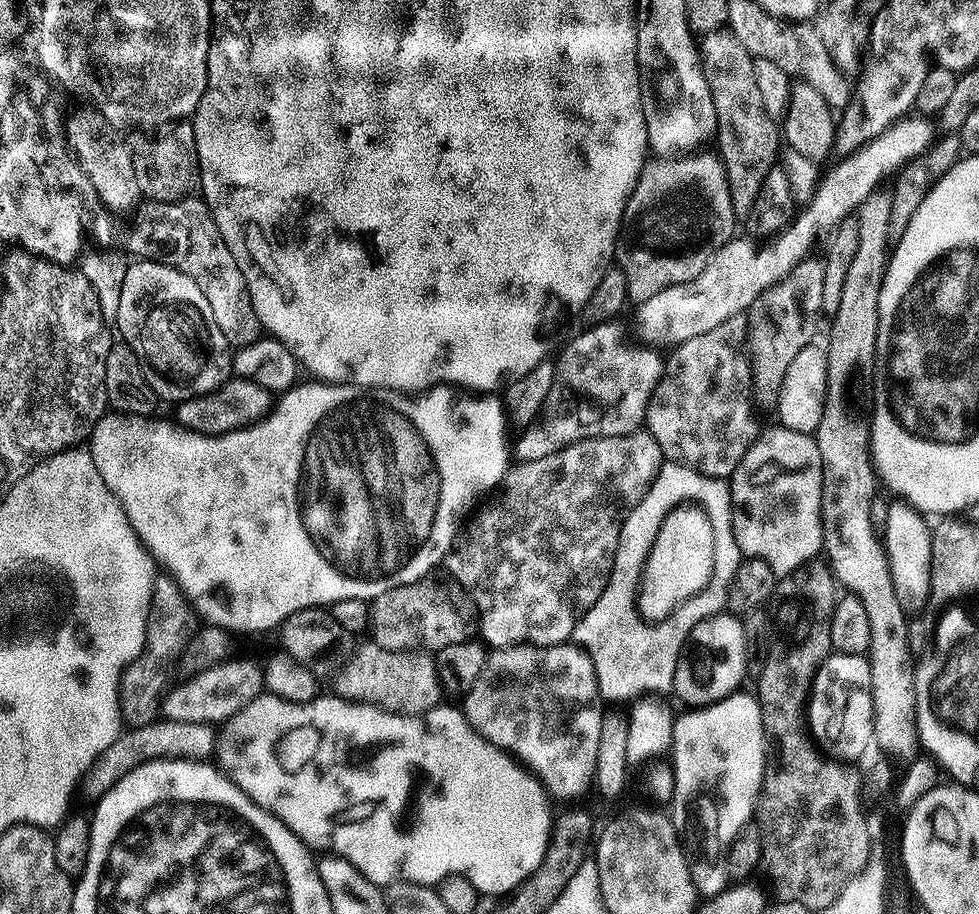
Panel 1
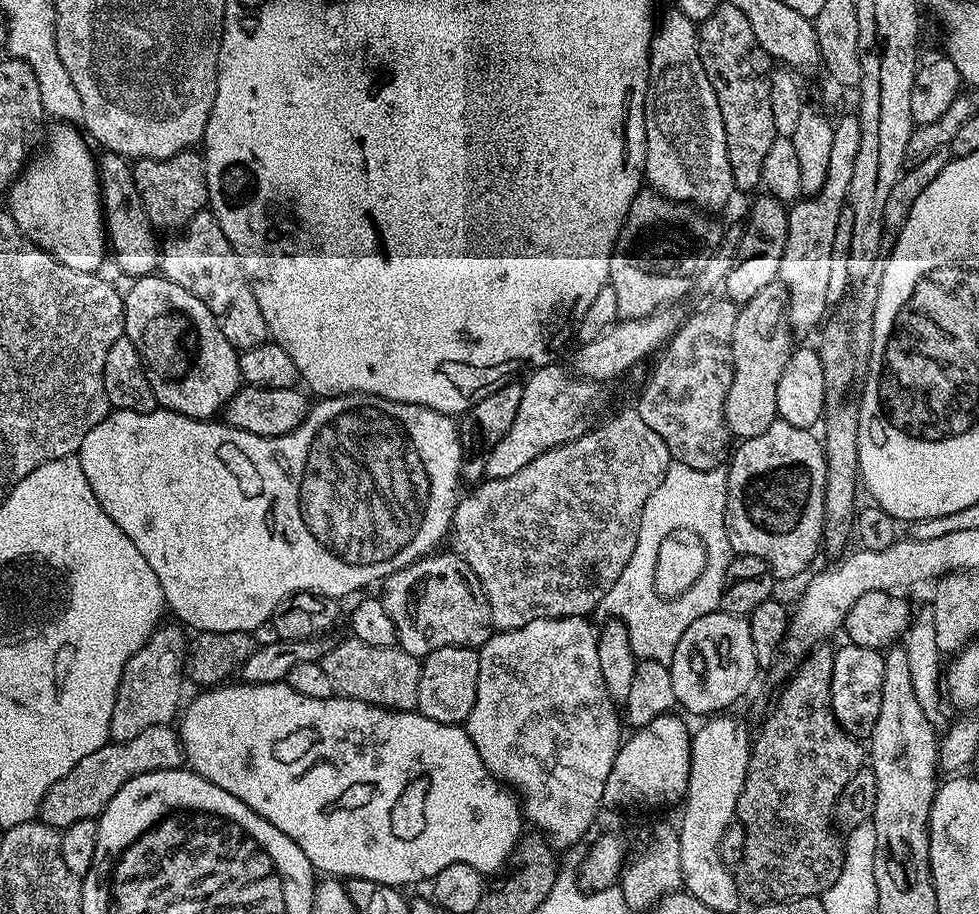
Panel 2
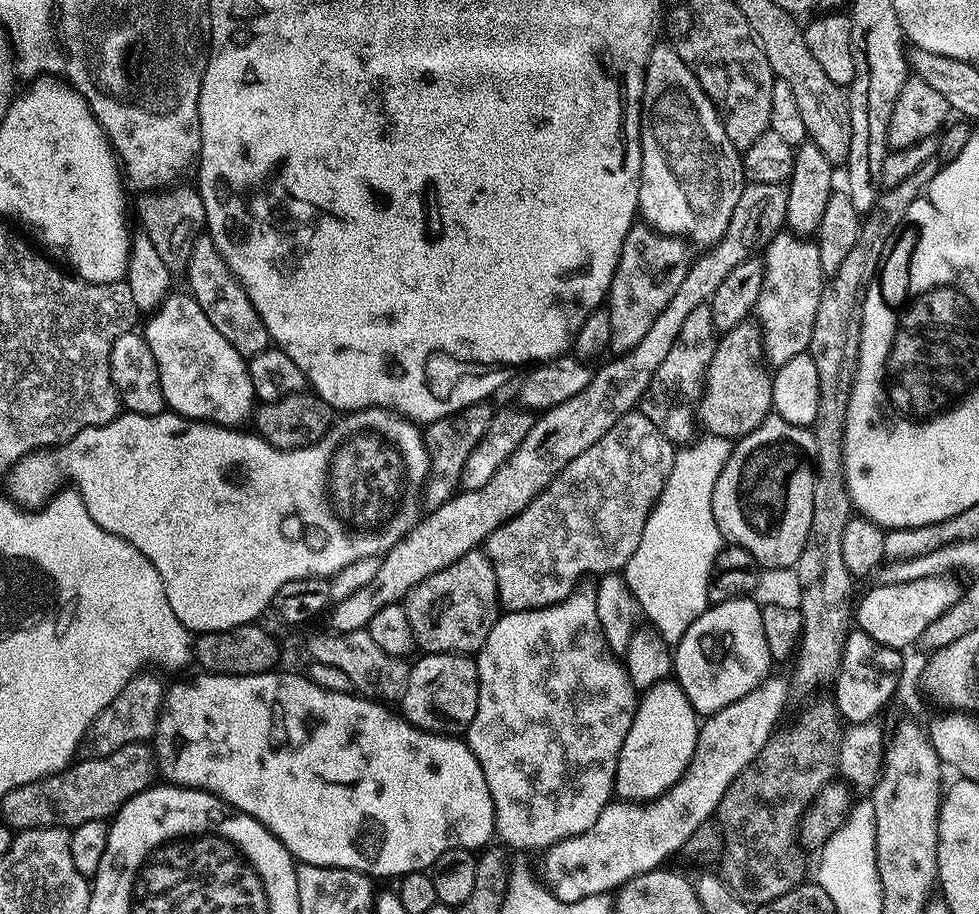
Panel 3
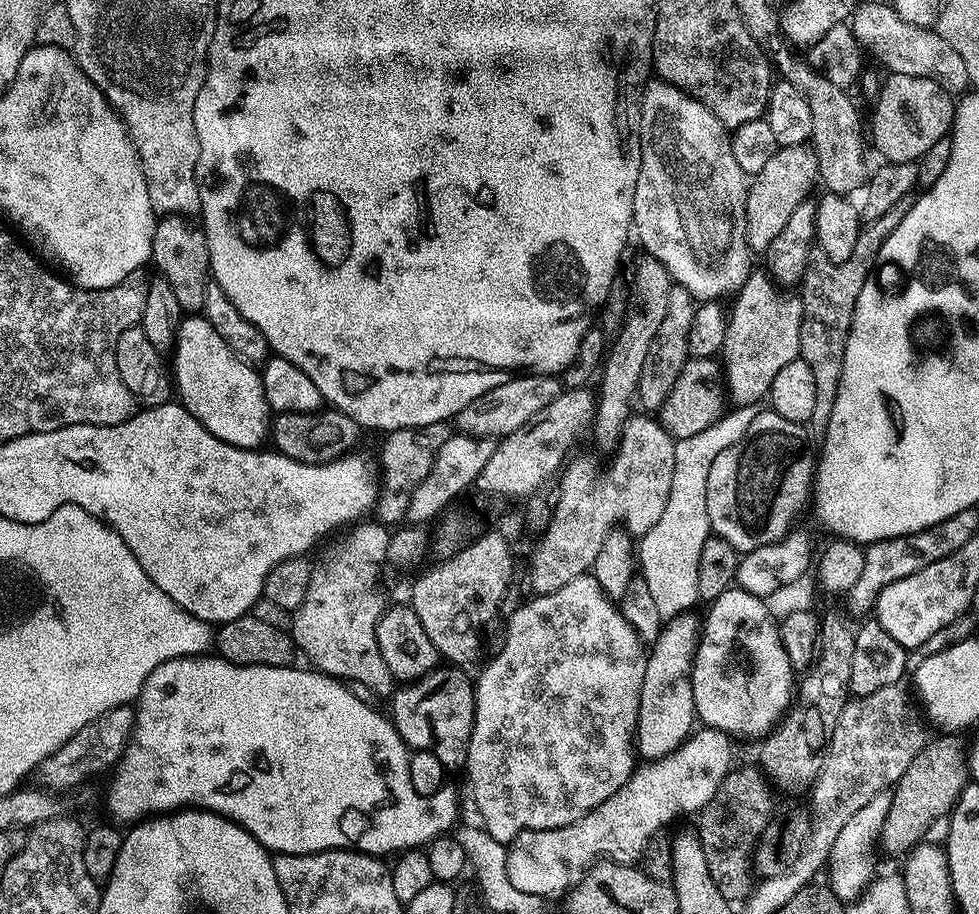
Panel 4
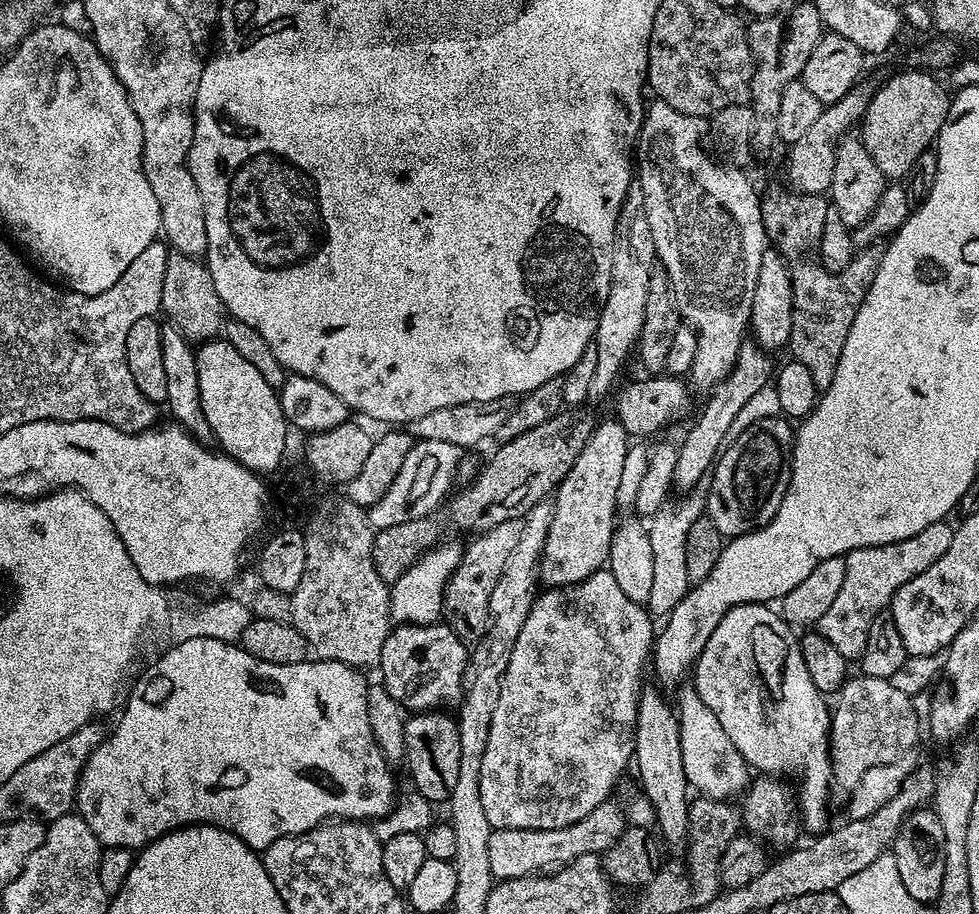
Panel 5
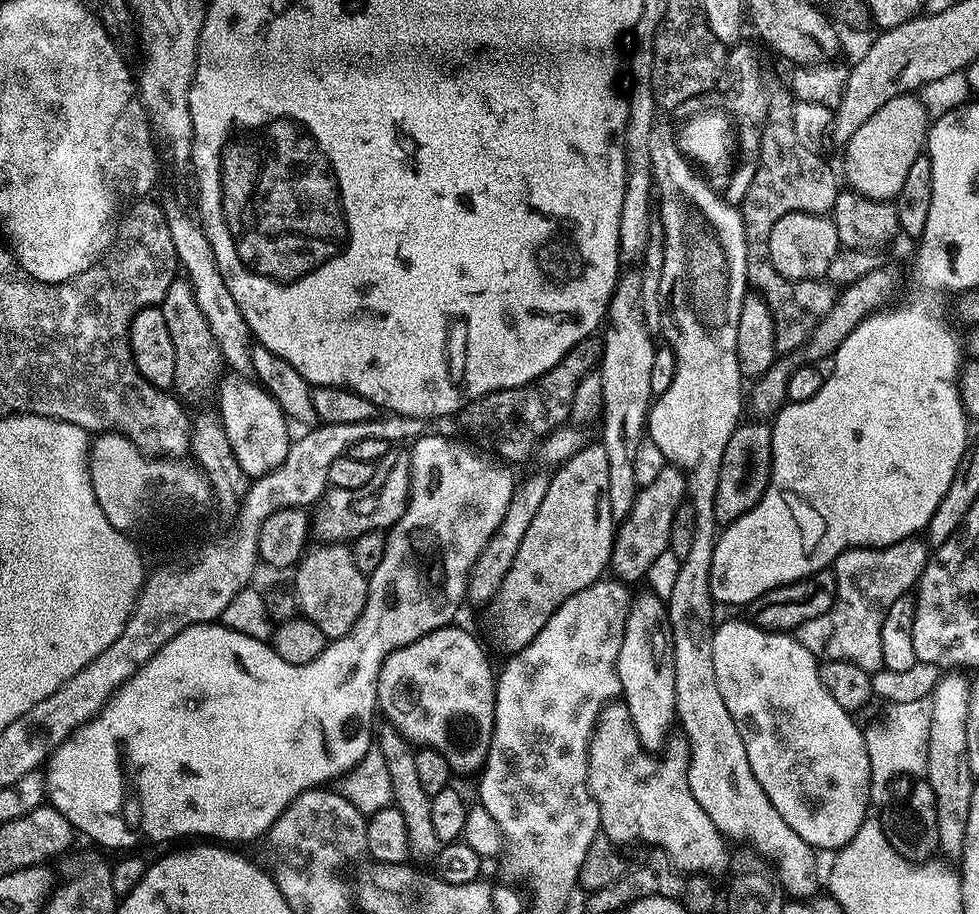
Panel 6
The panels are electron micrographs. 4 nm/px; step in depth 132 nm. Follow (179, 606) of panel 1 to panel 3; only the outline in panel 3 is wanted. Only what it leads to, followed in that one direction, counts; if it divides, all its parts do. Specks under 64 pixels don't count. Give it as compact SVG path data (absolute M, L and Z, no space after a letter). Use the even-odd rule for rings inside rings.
M141 674L130 678L126 686L122 686L122 694L94 718L94 722L86 730L86 734L80 739L79 755L85 760L94 758L106 758L114 754L114 750L122 750L127 744L143 744L155 737L156 723L160 717L160 706L164 701L166 684L163 684L156 676Z

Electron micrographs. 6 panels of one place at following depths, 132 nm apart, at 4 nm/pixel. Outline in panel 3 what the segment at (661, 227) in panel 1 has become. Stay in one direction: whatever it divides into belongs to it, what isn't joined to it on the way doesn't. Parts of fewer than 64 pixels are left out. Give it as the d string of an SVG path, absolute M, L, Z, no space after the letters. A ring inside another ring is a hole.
M643 222L633 223L626 234L626 242L622 242L622 254L618 258L612 285L608 287L606 307L610 314L610 349L613 353L623 354L634 350L638 342L646 338L650 326L654 326L654 318L658 318L658 314L666 310L666 302L674 298L678 286L682 286L682 278L686 278L690 267L688 251L689 247L679 237L665 236Z

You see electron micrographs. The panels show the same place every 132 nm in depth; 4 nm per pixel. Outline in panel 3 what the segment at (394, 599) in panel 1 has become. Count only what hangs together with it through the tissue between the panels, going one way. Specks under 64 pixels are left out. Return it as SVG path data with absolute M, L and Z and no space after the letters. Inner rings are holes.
M477 550L462 554L462 558L446 566L446 570L430 574L430 578L414 586L408 593L406 607L416 643L421 649L424 648L425 653L479 653L502 612L498 582L487 551Z

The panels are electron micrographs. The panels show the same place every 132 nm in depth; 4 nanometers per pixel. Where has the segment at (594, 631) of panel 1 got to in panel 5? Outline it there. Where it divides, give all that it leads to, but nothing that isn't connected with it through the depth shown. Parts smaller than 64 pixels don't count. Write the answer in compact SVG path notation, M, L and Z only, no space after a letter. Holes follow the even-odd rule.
M692 490L680 501L669 503L651 517L648 537L650 546L654 546L654 582L651 584L647 609L653 617L664 618L682 602L682 598L690 587L686 578L686 534L690 526L706 512L706 496L703 491Z

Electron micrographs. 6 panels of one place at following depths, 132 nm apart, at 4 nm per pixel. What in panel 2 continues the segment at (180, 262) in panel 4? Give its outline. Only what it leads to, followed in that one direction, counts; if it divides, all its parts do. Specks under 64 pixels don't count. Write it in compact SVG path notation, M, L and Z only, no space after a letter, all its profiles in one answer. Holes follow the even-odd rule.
M199 151L179 152L161 160L138 160L132 164L132 173L138 194L142 194L142 206L146 206L146 214L152 227L157 230L182 230L194 218L194 214L209 207L204 157Z

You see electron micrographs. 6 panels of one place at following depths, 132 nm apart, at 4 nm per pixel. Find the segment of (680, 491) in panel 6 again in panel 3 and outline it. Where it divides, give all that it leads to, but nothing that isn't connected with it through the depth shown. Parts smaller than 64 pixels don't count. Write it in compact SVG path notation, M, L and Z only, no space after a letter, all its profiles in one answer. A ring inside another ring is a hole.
M781 230L770 241L762 253L762 259L764 277L754 309L754 320L760 329L763 359L773 369L778 369L790 362L790 358L808 351L826 277L822 262L818 262L818 246L811 239L799 238L788 230Z

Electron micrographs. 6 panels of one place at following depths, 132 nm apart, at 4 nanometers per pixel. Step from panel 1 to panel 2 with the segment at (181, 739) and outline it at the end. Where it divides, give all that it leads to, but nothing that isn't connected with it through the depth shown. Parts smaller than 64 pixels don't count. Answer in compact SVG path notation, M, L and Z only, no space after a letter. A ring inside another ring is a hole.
M163 724L150 726L150 730L142 730L138 738L130 738L123 742L109 742L94 750L94 754L86 754L70 774L66 774L50 790L46 790L44 800L40 803L38 820L41 824L63 830L74 826L74 822L96 820L100 813L126 786L130 778L147 772L157 772L167 768L178 768L185 763L184 747L180 745L180 733L175 727Z

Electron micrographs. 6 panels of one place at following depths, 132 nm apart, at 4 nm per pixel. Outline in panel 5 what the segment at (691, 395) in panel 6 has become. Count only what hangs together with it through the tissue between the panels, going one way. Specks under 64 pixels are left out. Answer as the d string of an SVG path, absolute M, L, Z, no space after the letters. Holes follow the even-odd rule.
M653 99L647 105L644 121L640 124L634 160L638 165L638 186L644 195L647 235L652 235L652 244L660 259L657 261L668 272L668 281L672 283L672 303L676 305L681 321L694 329L698 338L690 380L693 385L696 383L708 390L717 380L727 378L745 343L750 328L748 319L754 298L754 282L758 282L758 266L762 266L766 237L760 209L761 193L756 193L755 186L748 181L747 171L735 166L723 168L700 149L699 140L704 136L704 128L706 132L705 117L682 114L666 101ZM688 686L688 688L683 688L681 687L679 689L679 692L681 692L678 715L680 717L680 737L682 738L682 766L686 770L686 778L688 779L689 785L695 791L696 788L700 791L697 793L701 797L710 800L731 801L733 798L739 797L750 783L748 763L742 758L738 746L734 746L734 742L730 742L730 737L726 735L726 730L722 730L722 726L718 722L718 717L714 714L714 710L710 710L710 706L706 706L706 702L702 702L702 698L696 693L695 687Z

